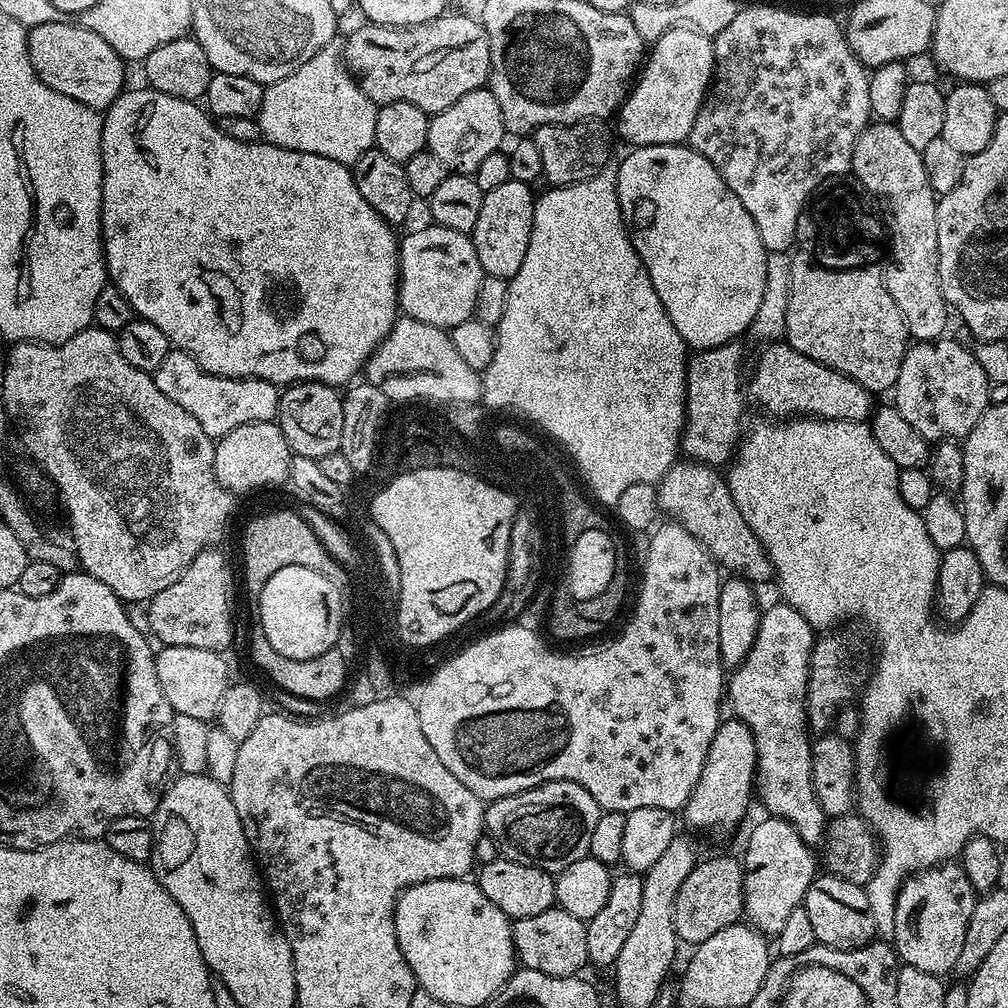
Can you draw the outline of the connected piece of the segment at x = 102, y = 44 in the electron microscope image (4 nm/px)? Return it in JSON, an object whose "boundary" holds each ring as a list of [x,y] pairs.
{"boundary":[[[53,18],[50,22],[42,22],[42,26],[27,29],[28,53],[30,62],[50,86],[50,90],[58,90],[58,94],[66,94],[66,98],[74,98],[74,102],[82,102],[97,110],[107,110],[120,93],[125,91],[124,68],[126,62],[94,30],[84,28],[78,22],[69,22],[64,18]]]}

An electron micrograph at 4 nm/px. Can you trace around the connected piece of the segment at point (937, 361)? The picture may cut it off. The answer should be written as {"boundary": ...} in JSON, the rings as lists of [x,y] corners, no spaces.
{"boundary":[[[941,338],[913,343],[902,358],[894,389],[894,406],[918,434],[929,442],[963,441],[974,430],[978,418],[990,407],[990,383],[975,351],[956,340]]]}

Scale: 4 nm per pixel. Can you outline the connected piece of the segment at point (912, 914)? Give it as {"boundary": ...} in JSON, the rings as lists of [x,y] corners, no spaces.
{"boundary":[[[941,862],[912,873],[896,895],[894,934],[890,943],[897,957],[904,964],[926,970],[926,974],[943,977],[944,972],[951,973],[958,962],[958,954],[962,954],[966,926],[970,926],[970,914],[974,914],[977,899],[970,878],[966,878],[959,863]]]}

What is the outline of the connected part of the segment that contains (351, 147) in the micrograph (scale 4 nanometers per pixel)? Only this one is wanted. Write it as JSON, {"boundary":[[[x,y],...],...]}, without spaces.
{"boundary":[[[333,42],[318,50],[310,62],[302,62],[294,74],[265,87],[258,117],[260,135],[280,148],[322,154],[322,158],[351,166],[375,145],[377,107],[344,67],[341,45]]]}

